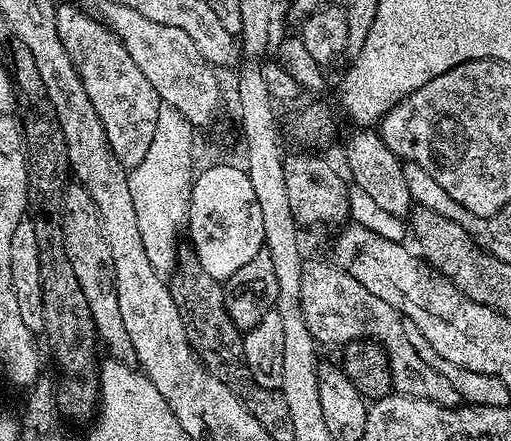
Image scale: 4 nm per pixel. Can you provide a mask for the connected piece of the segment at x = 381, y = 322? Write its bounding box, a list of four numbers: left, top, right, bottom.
[300,263,461,408]

